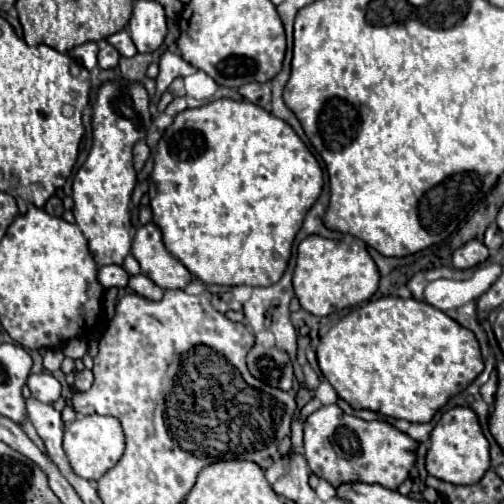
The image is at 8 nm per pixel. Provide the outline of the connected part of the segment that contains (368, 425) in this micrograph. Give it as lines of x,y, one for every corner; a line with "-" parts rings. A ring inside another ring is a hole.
336,404
322,406
310,414
304,424
304,456
308,466
318,478
332,486
342,482
366,482
396,490
408,478
408,472
416,462
416,450
418,442
394,428
390,422
368,422
344,414

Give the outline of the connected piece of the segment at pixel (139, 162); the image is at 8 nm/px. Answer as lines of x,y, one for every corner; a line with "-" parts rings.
140,140
136,146
134,146
134,168
140,172
144,168
144,164
148,162
150,158
150,148
144,140

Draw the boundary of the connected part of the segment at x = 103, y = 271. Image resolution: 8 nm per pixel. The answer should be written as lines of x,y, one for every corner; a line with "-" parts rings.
100,266
98,268
98,282
102,288
126,288
128,284
128,274
122,266

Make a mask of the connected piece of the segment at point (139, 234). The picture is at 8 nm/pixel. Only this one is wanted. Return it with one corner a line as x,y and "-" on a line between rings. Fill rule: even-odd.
148,222
136,230
132,240
132,256
138,260
142,274
164,290
186,288
186,284
192,282
192,274
186,266
166,250
162,232
154,222

